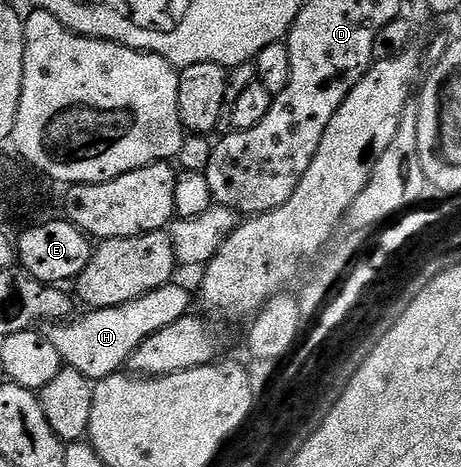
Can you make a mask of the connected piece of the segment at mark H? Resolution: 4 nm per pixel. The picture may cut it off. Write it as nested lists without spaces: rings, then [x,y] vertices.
[[[173,281],[166,284],[162,289],[154,289],[146,293],[146,297],[138,297],[134,301],[126,301],[126,305],[118,305],[110,309],[88,309],[84,316],[73,317],[59,323],[51,324],[47,328],[46,334],[50,345],[58,349],[58,357],[65,367],[72,367],[78,373],[82,373],[88,379],[99,381],[111,375],[123,372],[128,365],[128,359],[146,341],[146,337],[154,337],[158,329],[166,329],[166,325],[174,325],[183,315],[189,314],[192,299],[188,296],[188,291],[184,287],[179,287],[179,282]]]

